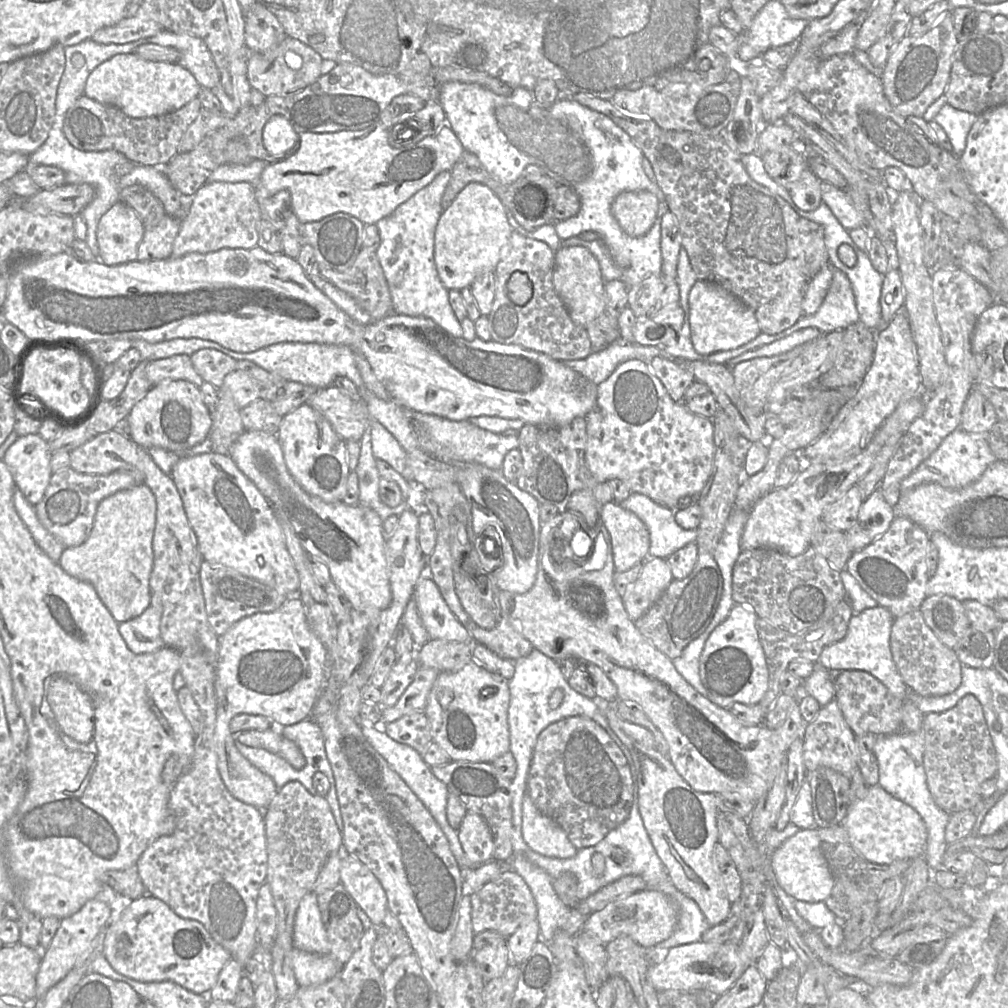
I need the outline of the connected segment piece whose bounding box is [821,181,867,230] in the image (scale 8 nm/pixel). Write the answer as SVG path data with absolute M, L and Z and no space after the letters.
M821 181L822 203L827 205L846 230L866 226L866 219L855 208L845 191L837 186Z

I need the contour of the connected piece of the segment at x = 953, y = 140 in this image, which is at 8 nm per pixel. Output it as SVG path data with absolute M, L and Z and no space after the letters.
M945 104L934 117L933 121L945 131L953 152L961 156L965 146L967 135L977 119L977 115L958 110Z

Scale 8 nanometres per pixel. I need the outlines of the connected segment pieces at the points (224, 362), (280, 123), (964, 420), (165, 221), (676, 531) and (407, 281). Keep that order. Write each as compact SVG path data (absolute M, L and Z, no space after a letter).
M200 349L190 358L203 381L209 382L217 388L222 387L225 377L236 369L237 361L216 349Z
M282 116L272 117L264 126L262 141L272 154L284 154L291 151L298 142L299 134L290 122Z
M971 390L962 409L959 429L971 434L986 435L997 422L993 405L978 391Z
M166 215L155 227L146 228L136 261L149 262L170 257L179 232L179 223L174 217Z
M632 492L628 498L619 503L620 506L636 514L646 525L650 536L650 547L648 558L664 558L684 547L689 543L695 543L696 530L686 530L675 521L675 510L664 507L654 500L640 493Z
M444 171L423 189L376 223L380 244L375 251L389 285L392 312L433 320L454 337L463 337L447 289L441 282L434 261L435 230L442 213L442 197L451 171Z

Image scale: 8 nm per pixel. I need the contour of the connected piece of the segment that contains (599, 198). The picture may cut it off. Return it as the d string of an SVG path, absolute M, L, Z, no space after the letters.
M451 81L438 88L438 103L441 105L446 123L460 140L465 151L476 155L487 172L502 184L511 184L521 177L529 165L536 165L542 174L549 175L573 188L580 200L578 213L568 219L548 223L530 231L507 213L509 224L521 235L544 242L555 252L562 240L578 236L584 231L594 231L599 235L609 253L622 271L622 280L627 287L640 283L651 275L662 273L662 255L660 248L660 221L656 220L652 228L641 237L632 237L620 227L612 213L612 203L617 195L627 191L648 191L654 194L661 204L662 213L669 211L664 194L654 180L643 170L643 153L629 135L617 126L608 116L592 110L572 99L562 97L555 101L550 109L542 108L530 89L517 87L510 96L497 95L478 84Z

